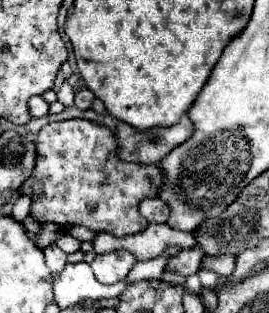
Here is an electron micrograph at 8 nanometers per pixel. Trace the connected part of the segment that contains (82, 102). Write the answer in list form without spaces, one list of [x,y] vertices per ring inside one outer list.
[[[80,88],[80,90],[76,92],[76,106],[78,106],[80,110],[90,108],[90,106],[92,106],[92,100],[94,100],[94,92],[90,92],[88,88]]]

